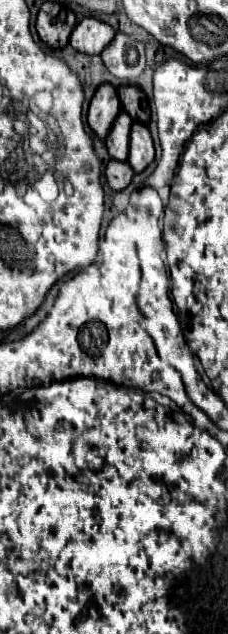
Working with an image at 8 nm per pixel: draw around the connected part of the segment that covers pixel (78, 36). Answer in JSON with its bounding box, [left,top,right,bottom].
[69,17,115,55]

